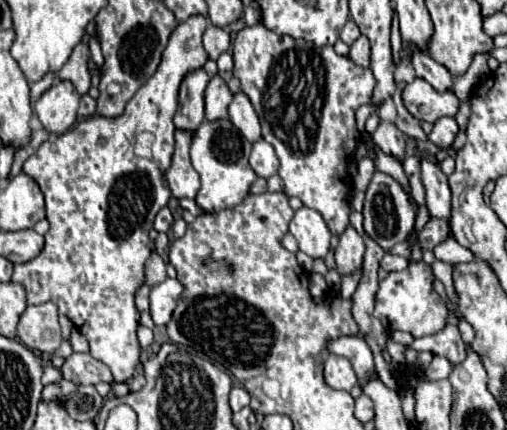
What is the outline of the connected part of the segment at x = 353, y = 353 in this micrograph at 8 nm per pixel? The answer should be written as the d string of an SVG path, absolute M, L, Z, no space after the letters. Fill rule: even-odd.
M343 335L343 337L329 339L327 351L333 355L347 357L351 361L357 377L359 377L359 383L365 383L367 373L375 371L371 349L367 347L367 343L359 335Z

